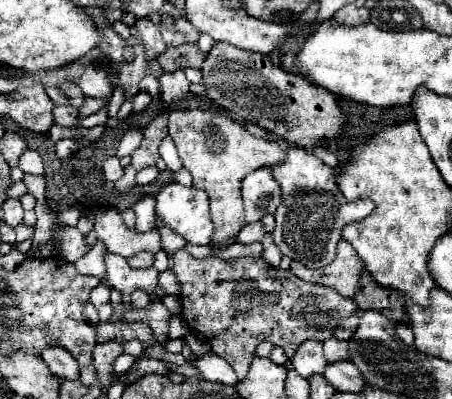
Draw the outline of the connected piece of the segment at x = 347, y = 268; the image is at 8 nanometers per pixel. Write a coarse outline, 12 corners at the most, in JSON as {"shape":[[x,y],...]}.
{"shape":[[341,240],[339,254],[323,270],[293,262],[291,272],[305,282],[329,286],[353,298],[363,262]]}

